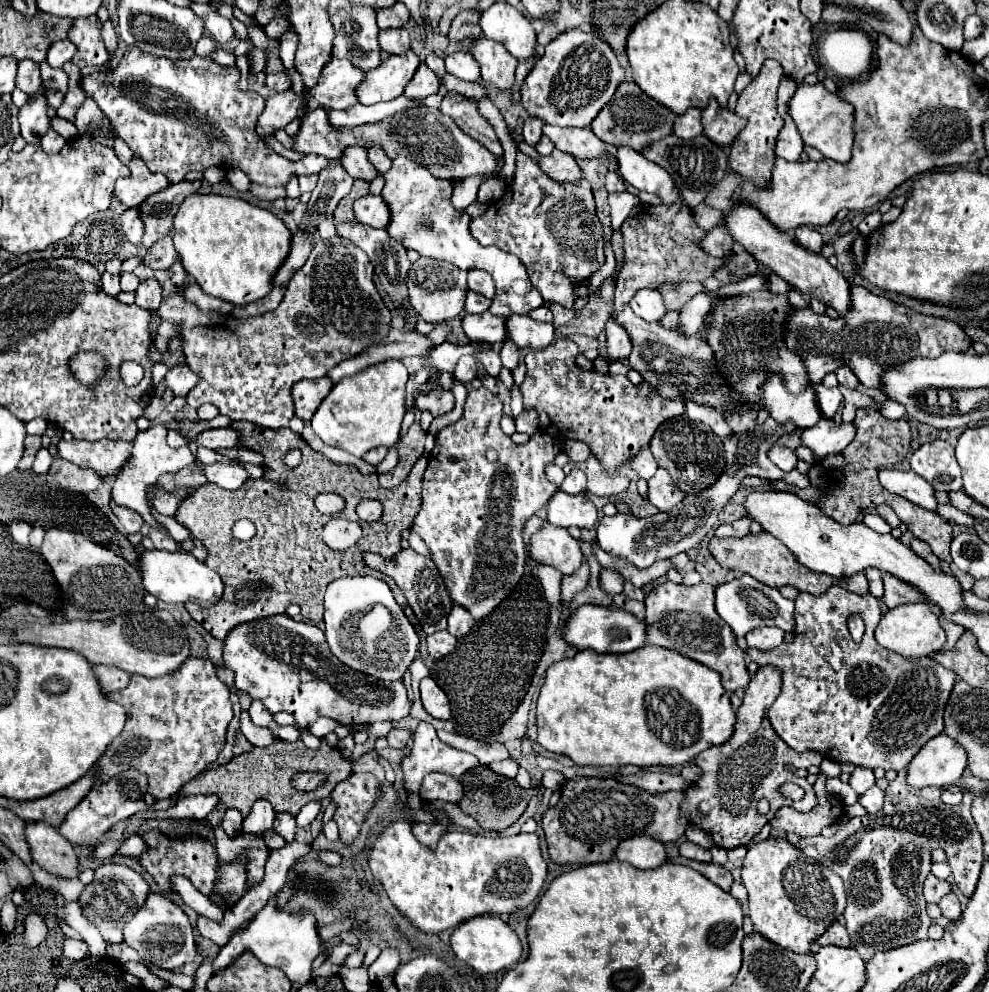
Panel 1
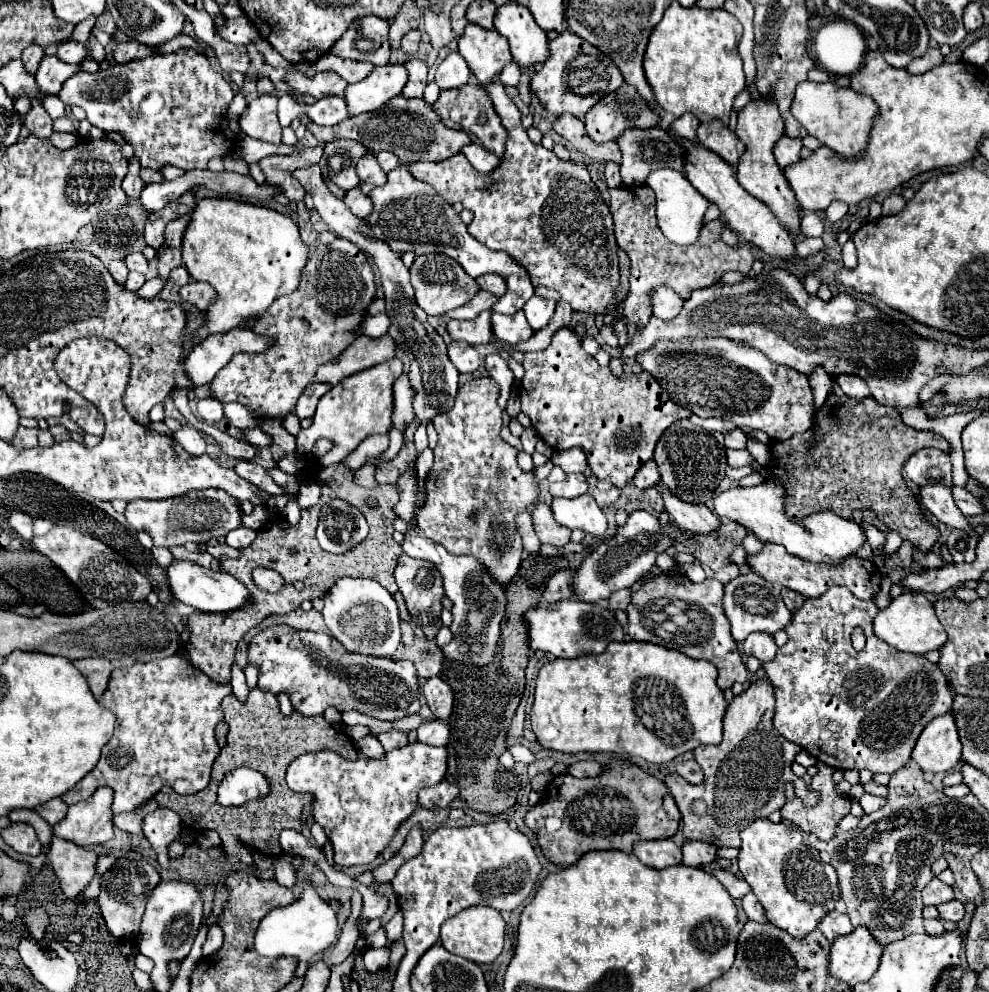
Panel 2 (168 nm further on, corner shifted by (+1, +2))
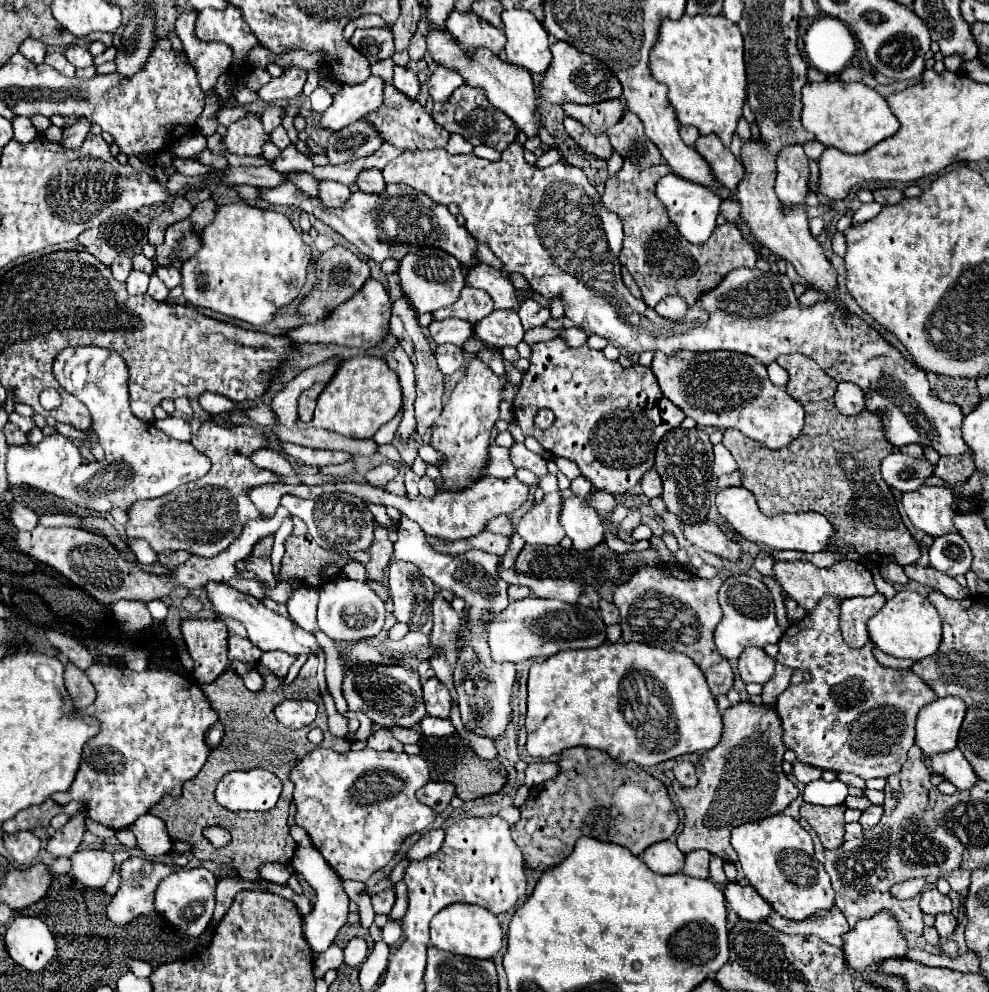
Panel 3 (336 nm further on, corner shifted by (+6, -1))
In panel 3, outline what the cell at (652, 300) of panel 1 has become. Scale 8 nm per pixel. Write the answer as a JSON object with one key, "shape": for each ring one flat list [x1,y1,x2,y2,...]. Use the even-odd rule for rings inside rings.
{"shape":[[667,296,659,300,659,304,655,306,655,312,667,320,681,320,687,312,687,302,679,296]]}

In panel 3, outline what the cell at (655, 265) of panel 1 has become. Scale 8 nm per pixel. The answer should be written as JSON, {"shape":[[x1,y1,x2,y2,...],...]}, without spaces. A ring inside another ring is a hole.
{"shape":[[625,160,621,172,607,178,605,192,601,196,605,208,615,212,623,222,625,238,619,260,623,266,627,266,629,274,641,288,643,302,649,308,671,294,677,294,687,304,693,304,693,300,699,298,701,292,715,288,715,284,719,284,727,272,741,266,755,268,757,262,755,248,741,236,737,226,729,222,717,226,711,238,701,246,679,240,679,236,675,236,675,226,667,220,667,212,663,212,663,206,659,204,653,190,657,180,667,172,671,172,667,164,661,164,659,168,639,170,635,168,635,164]]}

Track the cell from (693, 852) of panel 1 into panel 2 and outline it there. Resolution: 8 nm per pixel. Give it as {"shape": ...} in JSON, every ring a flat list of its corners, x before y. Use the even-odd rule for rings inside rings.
{"shape":[[686,841,682,847,684,865,688,867,704,867,716,859,716,847,702,841]]}

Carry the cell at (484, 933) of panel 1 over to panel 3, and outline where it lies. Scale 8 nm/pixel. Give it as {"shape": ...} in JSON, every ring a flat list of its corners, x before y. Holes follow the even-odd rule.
{"shape":[[453,904,443,908,443,912,439,912,435,920,431,920,431,944,443,952,489,960,495,958,495,954,501,950,503,934,497,916,487,908,471,904]]}

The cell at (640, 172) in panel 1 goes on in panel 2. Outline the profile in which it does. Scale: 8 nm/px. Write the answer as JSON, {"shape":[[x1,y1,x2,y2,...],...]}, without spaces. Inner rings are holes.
{"shape":[[658,169,648,175,646,181,654,193,656,193,656,209,658,209,658,223,662,233,676,245,692,245,700,231,702,231,702,219,708,209,708,199,698,193,682,173,676,173,674,169]]}

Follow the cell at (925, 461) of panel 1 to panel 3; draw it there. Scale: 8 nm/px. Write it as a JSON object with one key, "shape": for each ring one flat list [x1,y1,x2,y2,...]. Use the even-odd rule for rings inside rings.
{"shape":[[903,452,889,454,881,464,883,480,901,492,913,492,925,484,927,478,935,474,935,464,927,458,911,458]]}

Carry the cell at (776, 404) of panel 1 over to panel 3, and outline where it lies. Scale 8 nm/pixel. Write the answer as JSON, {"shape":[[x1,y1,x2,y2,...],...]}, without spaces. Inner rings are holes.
{"shape":[[683,350,679,352,677,364,677,360,667,360,665,354,655,352,651,370,661,386,661,392,701,428,737,428,747,438,753,438,773,450,793,442,803,428,803,406,787,392,785,386,775,386,771,382,767,368,753,356,727,350,701,354]]}

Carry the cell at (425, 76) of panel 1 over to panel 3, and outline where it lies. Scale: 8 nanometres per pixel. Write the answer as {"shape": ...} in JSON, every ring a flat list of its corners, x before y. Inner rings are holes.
{"shape":[[395,66,393,86,405,96,409,96,411,100,415,100,419,94,419,78,411,68,405,68,405,66]]}

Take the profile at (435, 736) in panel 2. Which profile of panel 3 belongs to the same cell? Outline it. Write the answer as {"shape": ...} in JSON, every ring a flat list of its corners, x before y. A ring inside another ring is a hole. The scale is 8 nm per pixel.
{"shape":[[395,726,391,728,391,734,403,744,419,744,419,738,421,738,421,734,415,728,397,728]]}

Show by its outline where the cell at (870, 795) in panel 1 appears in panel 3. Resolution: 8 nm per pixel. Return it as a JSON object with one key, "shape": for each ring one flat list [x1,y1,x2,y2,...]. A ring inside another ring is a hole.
{"shape":[[869,806,867,810,863,810,859,824,863,826,863,830,867,830,867,828,875,826,881,820,881,816,883,816,883,806]]}

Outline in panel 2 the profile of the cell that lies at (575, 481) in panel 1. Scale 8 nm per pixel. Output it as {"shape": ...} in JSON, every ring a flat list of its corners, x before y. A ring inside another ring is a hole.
{"shape":[[572,473,564,483,552,483,548,487,552,497,568,497,568,499,584,495,586,489,588,489,588,479,584,473]]}

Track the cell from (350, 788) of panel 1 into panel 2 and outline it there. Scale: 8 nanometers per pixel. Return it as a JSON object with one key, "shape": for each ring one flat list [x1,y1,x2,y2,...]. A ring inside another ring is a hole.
{"shape":[[414,743,402,749,394,749,380,759,356,759,356,761,348,761,334,751,314,751,314,753,296,757,288,765,286,783,294,791,308,791,314,795,314,801,312,801,314,821,328,835,334,847,336,865,356,867,356,865,372,863,390,845,400,823,406,821,416,811,418,791,422,787,436,785,438,781,444,779,446,755,448,753,444,747,430,747,424,743]]}

